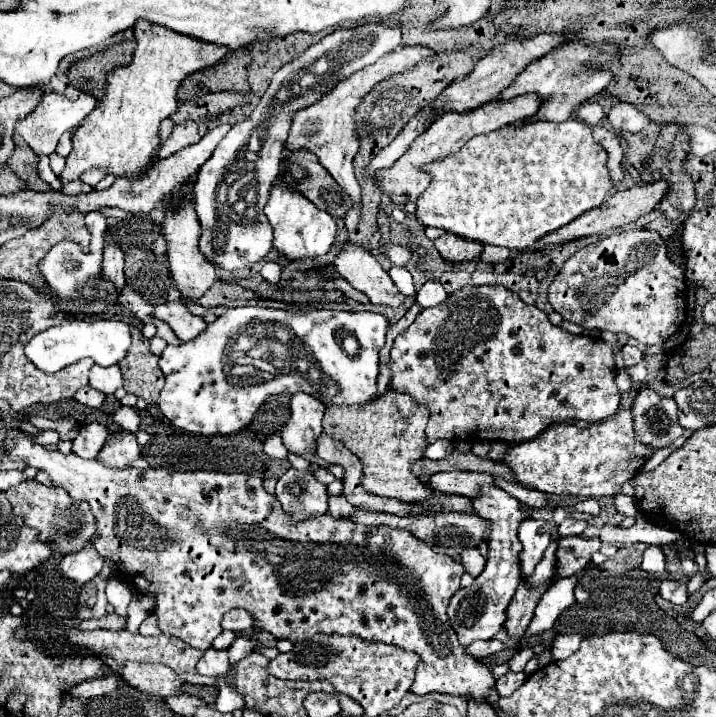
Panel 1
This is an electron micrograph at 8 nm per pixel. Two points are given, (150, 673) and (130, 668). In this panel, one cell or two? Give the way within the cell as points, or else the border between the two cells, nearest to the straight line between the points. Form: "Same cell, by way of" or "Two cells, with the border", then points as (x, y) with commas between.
Same cell, by way of (140, 670)

